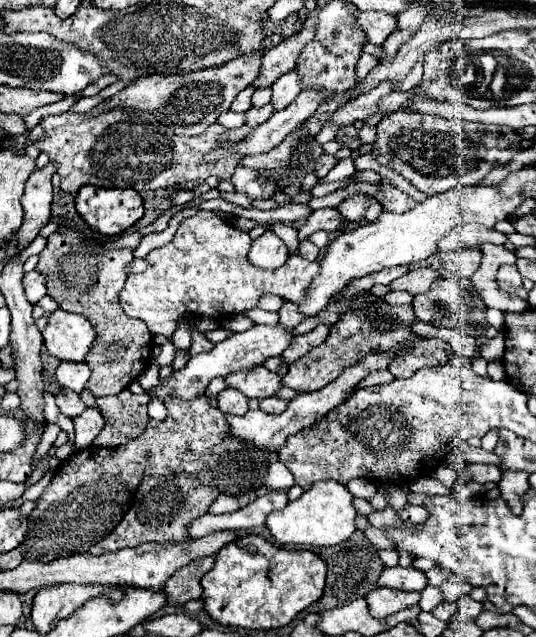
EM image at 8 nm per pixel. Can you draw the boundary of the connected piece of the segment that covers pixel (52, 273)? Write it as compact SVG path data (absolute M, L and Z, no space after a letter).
M91 240L91 252L59 252L49 256L39 256L37 270L47 274L47 290L65 312L77 312L85 316L97 330L97 340L85 358L91 368L91 378L87 390L99 398L123 392L149 364L149 354L153 348L153 334L141 320L125 316L119 306L119 292L127 280L123 272L125 264L133 260L133 250L107 250L95 240Z

